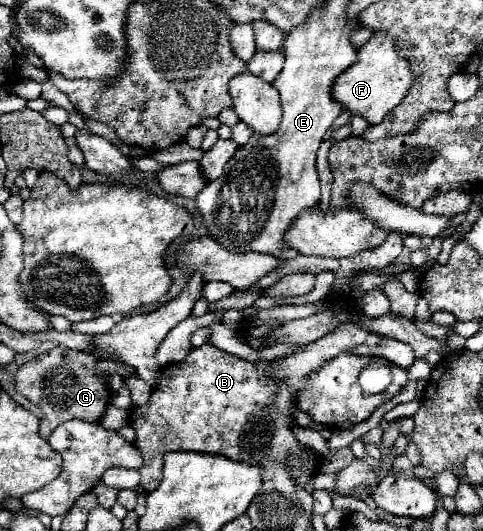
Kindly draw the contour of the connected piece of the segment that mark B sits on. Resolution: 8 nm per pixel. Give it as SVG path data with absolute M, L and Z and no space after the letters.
M343 324L339 330L307 344L303 350L275 360L271 366L281 384L271 382L265 362L259 362L255 368L255 364L211 344L193 348L185 360L165 366L149 402L129 410L129 426L137 430L135 448L143 456L143 464L139 466L141 488L153 492L159 486L163 454L171 450L223 454L247 464L263 464L269 458L289 464L289 454L297 452L299 456L303 448L289 430L295 394L303 388L303 378L307 374L341 352L381 356L399 368L409 368L415 362L415 354L405 342L365 332L355 324Z

